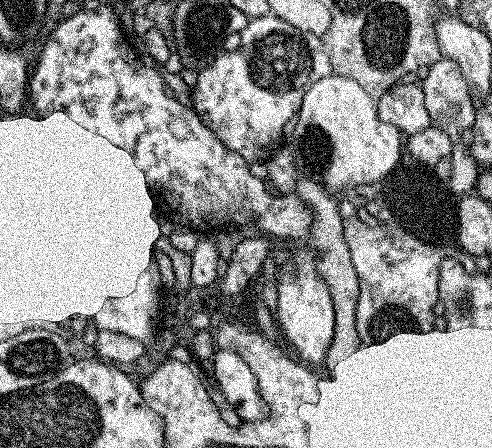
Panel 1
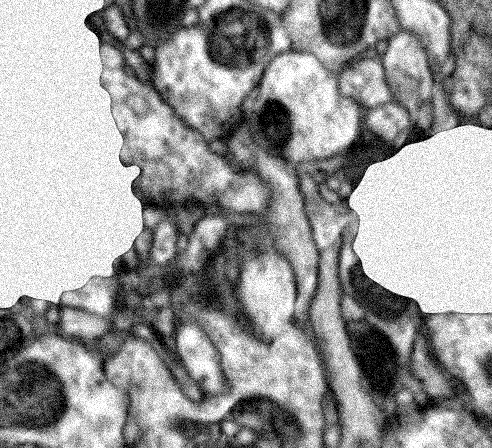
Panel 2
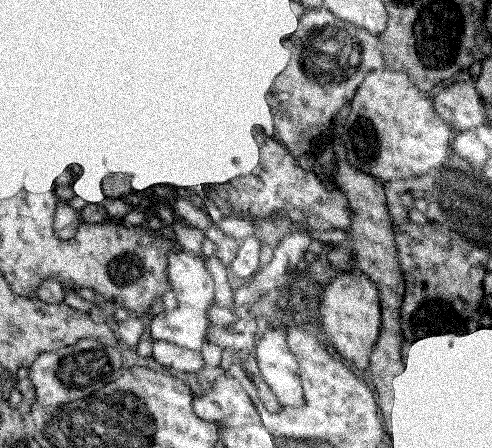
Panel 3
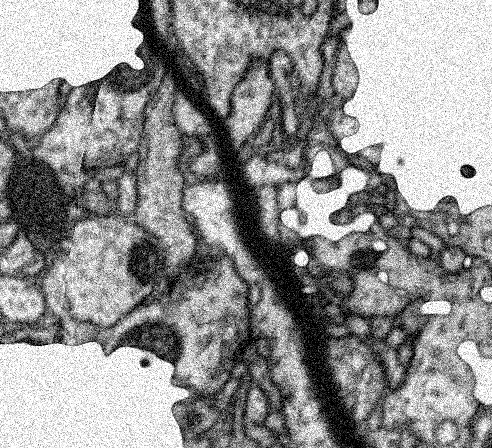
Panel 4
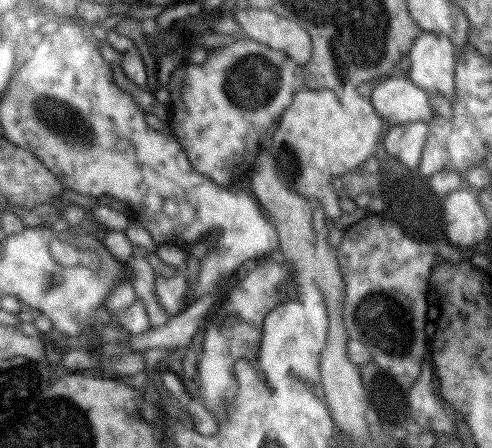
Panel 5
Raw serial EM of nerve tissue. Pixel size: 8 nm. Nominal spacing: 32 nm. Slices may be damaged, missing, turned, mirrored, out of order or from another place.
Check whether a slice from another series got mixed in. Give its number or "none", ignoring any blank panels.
none

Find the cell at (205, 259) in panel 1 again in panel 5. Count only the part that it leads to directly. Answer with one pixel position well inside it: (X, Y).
(171, 292)

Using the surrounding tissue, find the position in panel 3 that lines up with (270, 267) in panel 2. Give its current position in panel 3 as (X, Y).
(355, 285)

